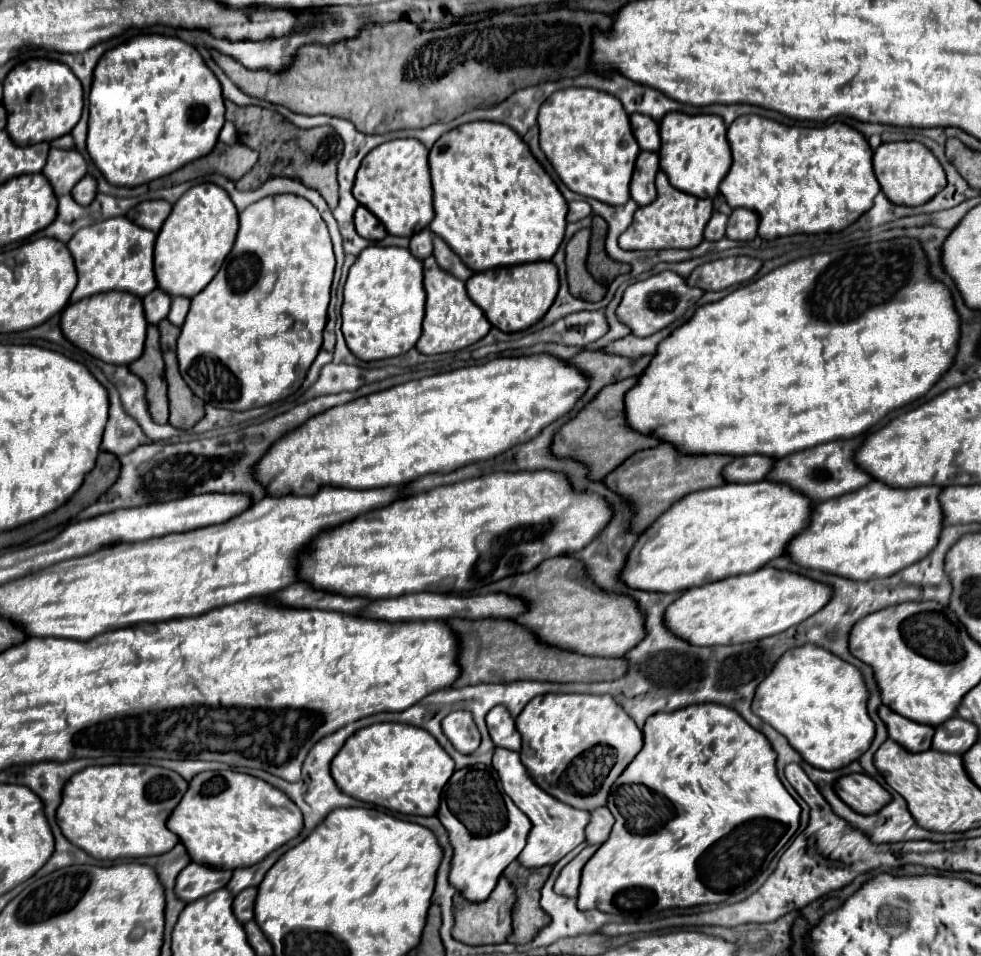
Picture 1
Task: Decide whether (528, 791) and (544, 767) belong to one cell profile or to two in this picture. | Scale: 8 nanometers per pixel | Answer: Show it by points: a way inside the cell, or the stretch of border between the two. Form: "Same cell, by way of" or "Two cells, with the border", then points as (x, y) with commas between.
Two cells, with the border (519, 752), (522, 764), (526, 767), (530, 778), (544, 792), (574, 808), (590, 812)

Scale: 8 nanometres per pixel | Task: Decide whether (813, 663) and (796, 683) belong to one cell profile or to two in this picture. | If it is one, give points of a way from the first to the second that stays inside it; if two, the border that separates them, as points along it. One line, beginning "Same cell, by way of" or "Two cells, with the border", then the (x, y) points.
Same cell, by way of (805, 674)

